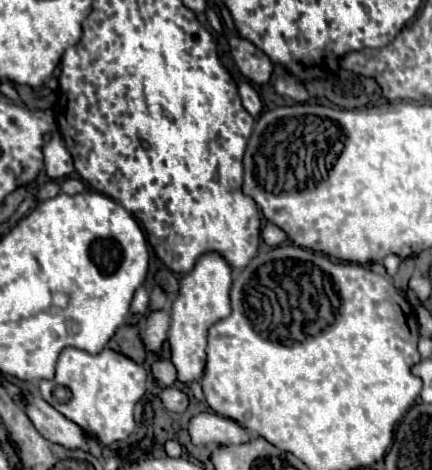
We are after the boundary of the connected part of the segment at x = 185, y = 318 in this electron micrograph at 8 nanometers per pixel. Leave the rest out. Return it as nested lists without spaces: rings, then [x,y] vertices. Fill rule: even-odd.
[[[204,254],[198,258],[194,270],[180,280],[180,294],[170,308],[170,360],[176,366],[178,380],[184,384],[200,382],[206,370],[206,338],[208,328],[230,314],[230,286],[232,268],[220,254]]]

